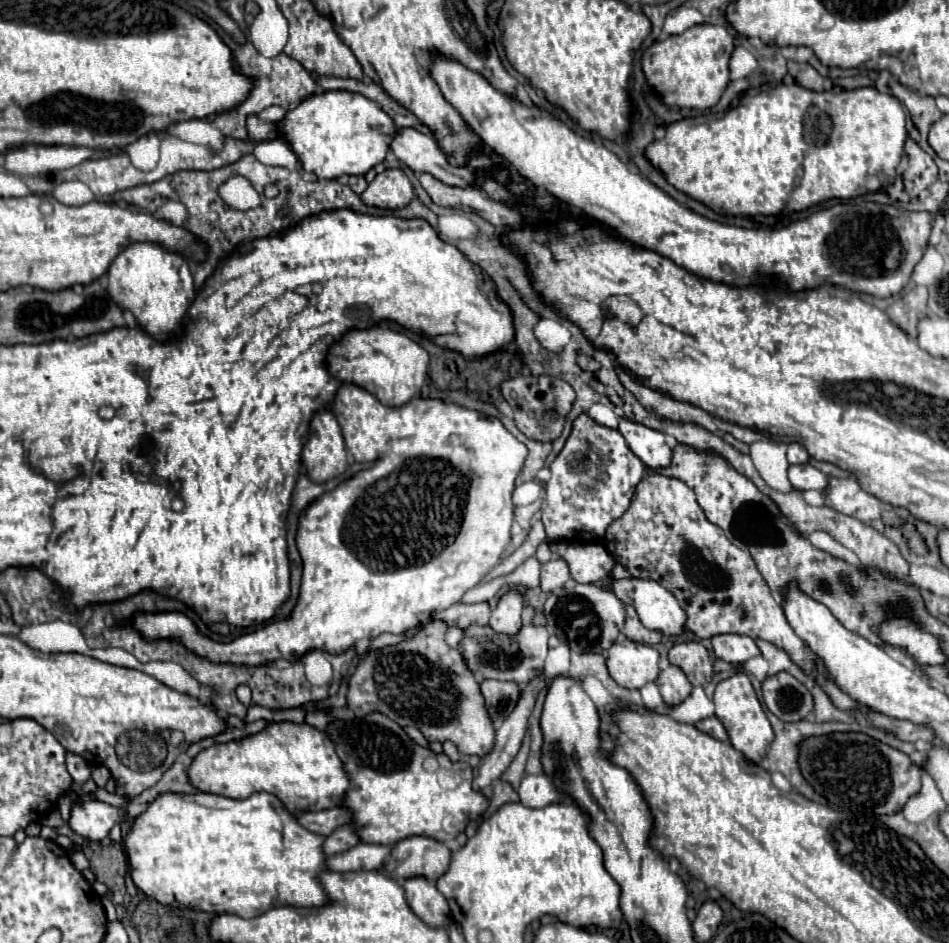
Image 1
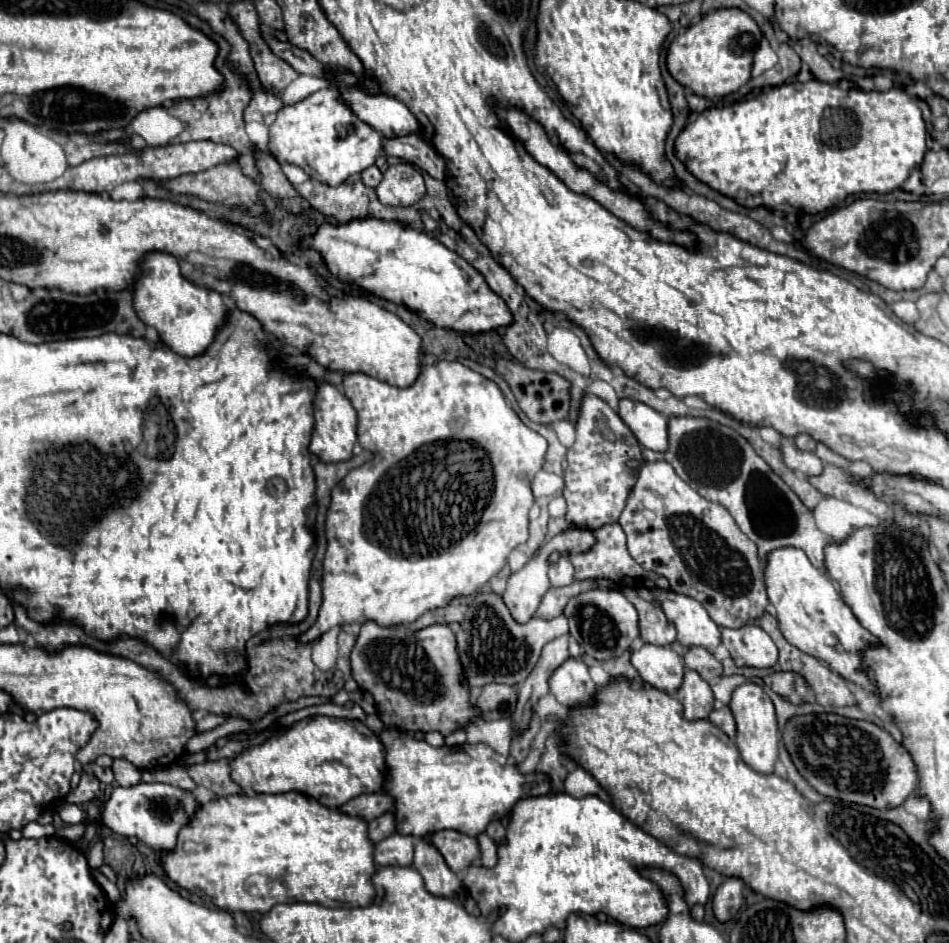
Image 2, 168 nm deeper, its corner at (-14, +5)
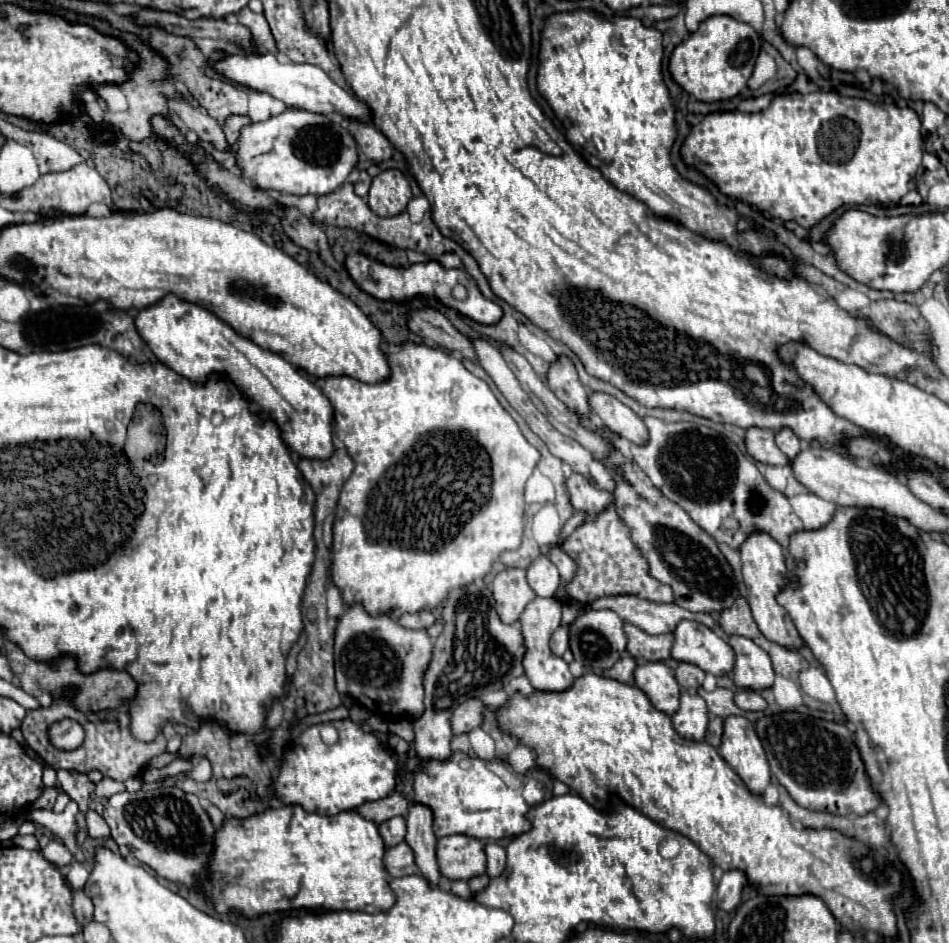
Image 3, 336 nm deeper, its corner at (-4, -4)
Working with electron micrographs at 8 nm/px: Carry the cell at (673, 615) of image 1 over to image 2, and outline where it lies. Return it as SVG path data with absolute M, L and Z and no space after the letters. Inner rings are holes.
M652 589L652 597L662 607L668 623L676 627L678 641L682 645L700 645L710 651L718 647L720 629L696 599L670 589Z

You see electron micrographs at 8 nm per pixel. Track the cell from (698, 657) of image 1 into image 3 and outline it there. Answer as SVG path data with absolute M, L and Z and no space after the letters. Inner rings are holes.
M680 662L680 666L676 668L676 680L682 688L700 688L704 682L704 672L688 662Z

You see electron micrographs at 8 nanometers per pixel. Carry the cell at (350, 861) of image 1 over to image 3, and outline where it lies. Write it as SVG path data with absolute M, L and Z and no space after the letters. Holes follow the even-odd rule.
M400 842L400 846L394 846L386 854L386 868L392 876L406 876L406 874L418 874L418 866L414 862L414 852L406 842Z

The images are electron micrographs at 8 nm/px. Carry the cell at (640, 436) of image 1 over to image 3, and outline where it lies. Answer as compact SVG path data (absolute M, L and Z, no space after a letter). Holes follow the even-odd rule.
M592 392L588 396L588 404L592 412L616 434L628 438L634 444L644 444L648 440L648 430L640 416L636 416L628 406L624 406L618 398L606 392Z

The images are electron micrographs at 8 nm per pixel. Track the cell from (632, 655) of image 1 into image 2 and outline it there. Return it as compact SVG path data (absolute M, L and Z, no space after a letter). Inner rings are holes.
M644 643L640 649L632 651L632 665L640 673L644 683L656 689L674 693L684 677L684 667L680 655L672 647Z

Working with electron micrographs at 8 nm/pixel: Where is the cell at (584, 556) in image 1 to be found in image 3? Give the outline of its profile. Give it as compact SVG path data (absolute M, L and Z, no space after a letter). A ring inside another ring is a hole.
M506 568L492 580L492 592L496 600L496 612L504 624L514 624L522 614L524 606L536 598L534 590L528 586L522 568Z

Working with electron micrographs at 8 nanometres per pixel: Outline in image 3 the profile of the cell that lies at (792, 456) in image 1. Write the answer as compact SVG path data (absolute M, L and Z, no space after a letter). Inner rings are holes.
M782 428L782 430L778 430L774 436L776 436L778 448L780 448L788 458L794 458L794 456L800 452L800 440L798 440L798 436L796 436L790 428Z

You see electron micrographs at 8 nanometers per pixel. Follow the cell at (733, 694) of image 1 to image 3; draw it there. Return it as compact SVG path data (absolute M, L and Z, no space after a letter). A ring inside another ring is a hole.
M728 716L724 720L720 756L732 766L752 794L764 794L770 784L770 766L752 722L744 716Z

